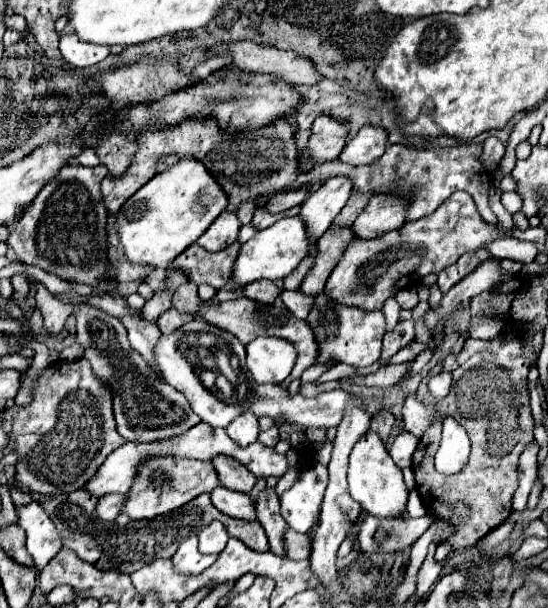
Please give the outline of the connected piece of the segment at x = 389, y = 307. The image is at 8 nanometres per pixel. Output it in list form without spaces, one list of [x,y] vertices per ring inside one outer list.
[[[388,299],[382,307],[382,313],[386,317],[386,331],[392,331],[392,327],[396,327],[398,323],[398,313],[400,313],[400,305],[396,303],[396,299]]]

